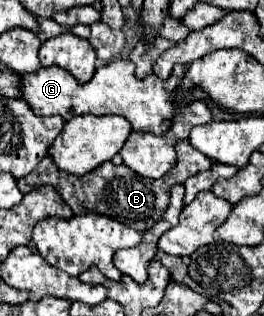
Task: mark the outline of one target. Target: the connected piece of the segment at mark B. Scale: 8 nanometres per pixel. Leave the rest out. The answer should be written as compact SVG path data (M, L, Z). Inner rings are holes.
M188 139L180 141L176 145L176 167L170 171L170 175L166 173L162 179L158 181L150 181L146 177L140 177L138 173L130 171L130 167L126 165L114 165L114 163L104 163L100 167L96 167L94 171L78 177L72 173L66 173L62 169L58 169L54 165L54 161L50 159L50 155L46 155L46 159L42 159L42 163L28 173L26 177L18 179L18 187L22 193L30 193L34 187L42 187L42 185L52 185L64 199L64 203L72 209L74 215L82 215L86 211L94 211L100 215L108 215L112 219L116 219L118 223L126 225L130 223L132 229L144 233L148 231L158 219L162 219L164 211L168 209L170 203L170 189L176 183L184 183L188 177L206 171L212 167L212 159L208 159L206 155L202 155L200 151L196 151Z

